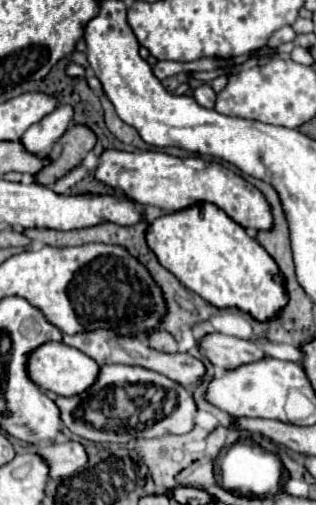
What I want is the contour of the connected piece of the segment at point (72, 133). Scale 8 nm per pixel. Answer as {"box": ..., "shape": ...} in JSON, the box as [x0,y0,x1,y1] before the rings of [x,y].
{"box":[37,122,97,186],"shape":[[[71,122],[67,132],[57,140],[57,146],[61,150],[53,150],[51,148],[51,152],[49,152],[51,164],[45,166],[37,174],[37,182],[45,184],[45,186],[51,186],[55,180],[65,176],[75,166],[79,166],[83,162],[85,154],[89,150],[93,150],[95,142],[97,142],[97,136],[89,126]]]}

